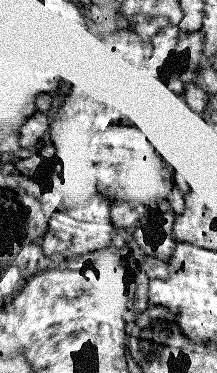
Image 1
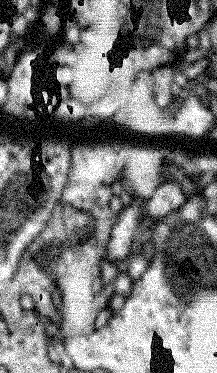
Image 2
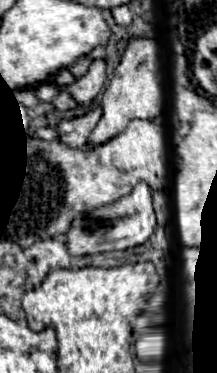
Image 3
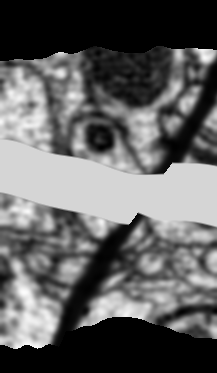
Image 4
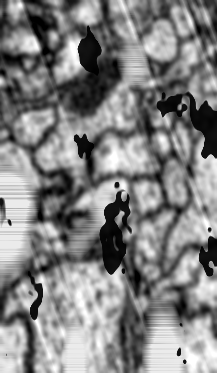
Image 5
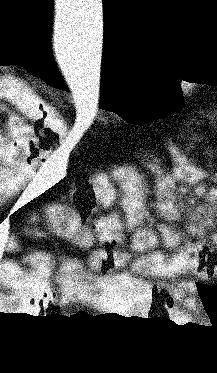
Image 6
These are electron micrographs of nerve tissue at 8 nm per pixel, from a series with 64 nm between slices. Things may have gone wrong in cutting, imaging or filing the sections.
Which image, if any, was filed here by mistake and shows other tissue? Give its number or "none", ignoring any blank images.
2

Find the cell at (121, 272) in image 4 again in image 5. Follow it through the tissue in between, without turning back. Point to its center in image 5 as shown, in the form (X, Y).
(183, 143)

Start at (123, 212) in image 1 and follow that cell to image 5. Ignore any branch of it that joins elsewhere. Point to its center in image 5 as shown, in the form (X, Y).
(148, 192)

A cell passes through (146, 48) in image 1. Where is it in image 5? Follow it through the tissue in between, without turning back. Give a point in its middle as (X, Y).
(108, 102)

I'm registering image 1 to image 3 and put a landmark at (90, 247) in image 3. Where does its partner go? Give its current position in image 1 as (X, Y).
(66, 249)

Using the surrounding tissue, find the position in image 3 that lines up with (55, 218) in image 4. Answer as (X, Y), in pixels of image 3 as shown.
(141, 259)

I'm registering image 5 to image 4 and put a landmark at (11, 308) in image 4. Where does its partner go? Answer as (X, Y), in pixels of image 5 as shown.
(195, 296)

